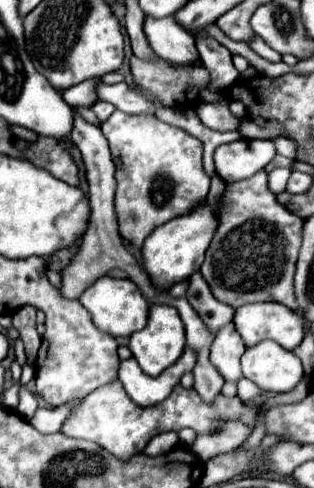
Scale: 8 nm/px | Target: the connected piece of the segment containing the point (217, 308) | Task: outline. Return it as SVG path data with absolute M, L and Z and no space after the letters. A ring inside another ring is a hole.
M193 273L189 277L187 301L201 315L203 323L209 327L209 331L213 331L213 335L225 323L231 323L233 313L235 313L233 307L229 307L229 305L225 305L225 303L221 303L219 299L213 297L213 293L209 291L209 285L205 283L205 279L199 273Z

